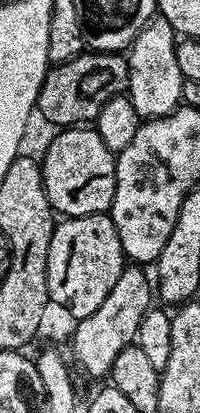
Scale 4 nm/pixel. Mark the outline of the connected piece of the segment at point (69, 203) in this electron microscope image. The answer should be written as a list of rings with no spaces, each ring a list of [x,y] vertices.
[[[93,126],[62,128],[56,134],[58,136],[45,152],[45,160],[40,161],[43,186],[54,213],[65,218],[108,213],[113,206],[117,185],[115,153],[107,150],[103,138],[99,138]]]

